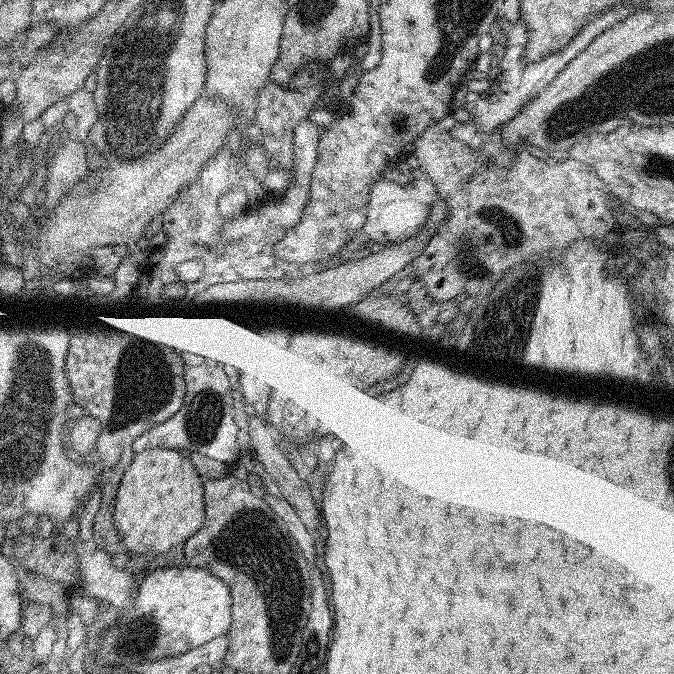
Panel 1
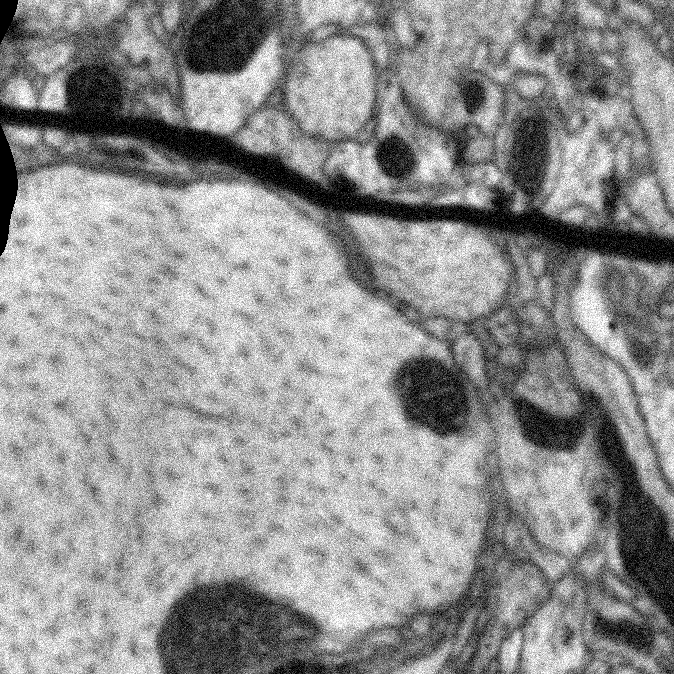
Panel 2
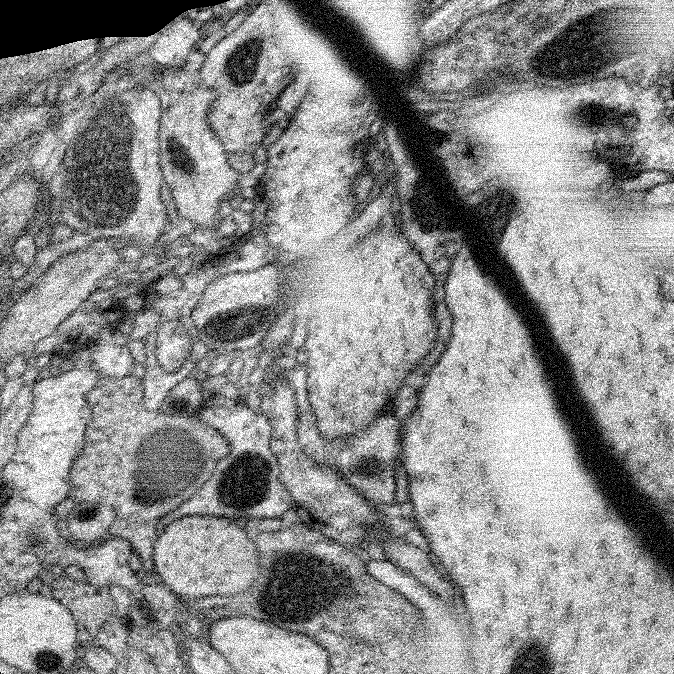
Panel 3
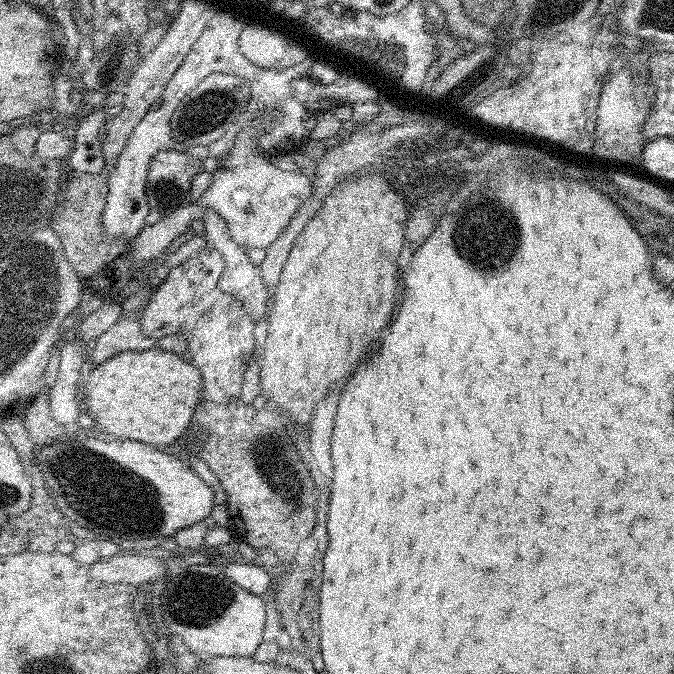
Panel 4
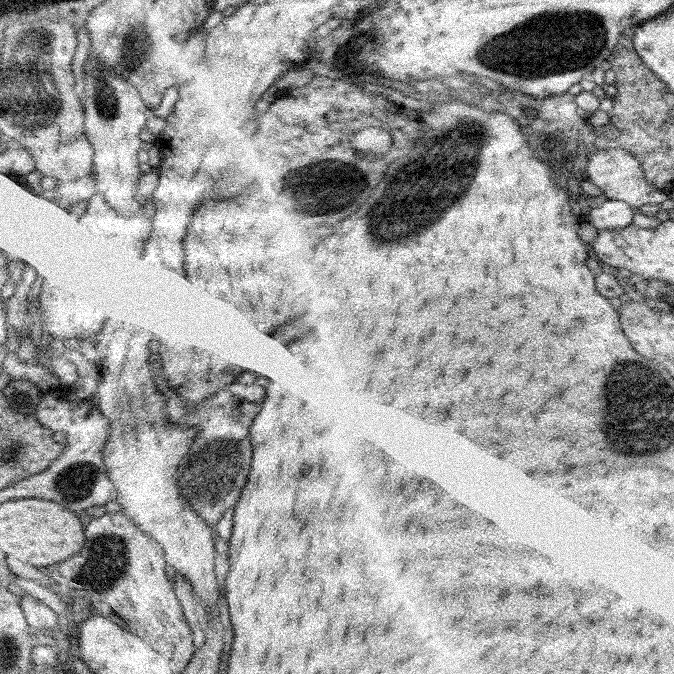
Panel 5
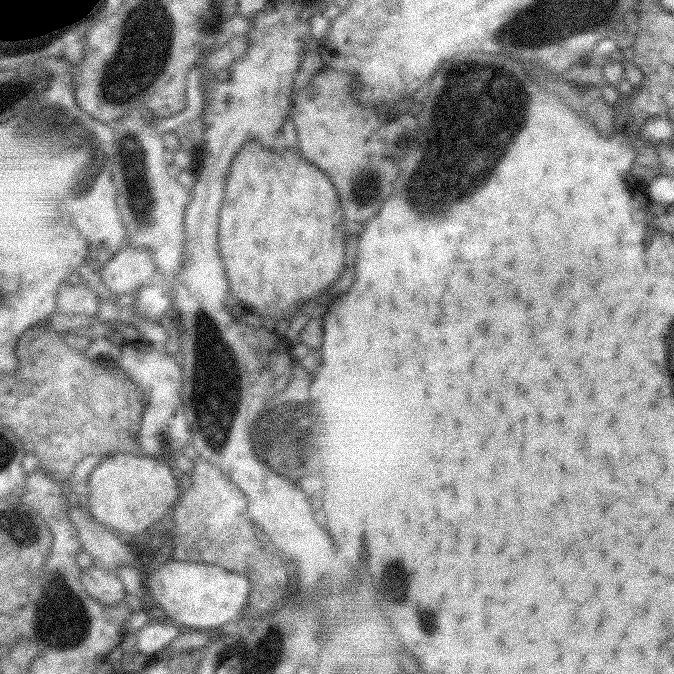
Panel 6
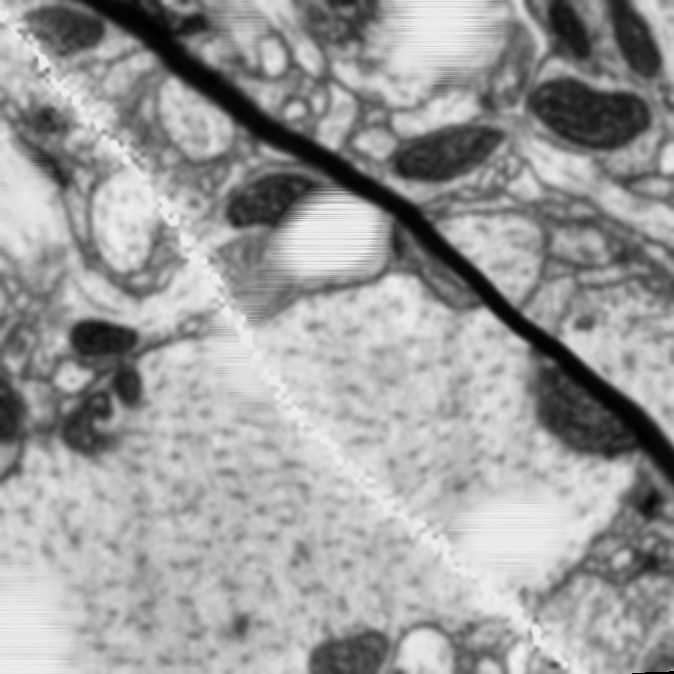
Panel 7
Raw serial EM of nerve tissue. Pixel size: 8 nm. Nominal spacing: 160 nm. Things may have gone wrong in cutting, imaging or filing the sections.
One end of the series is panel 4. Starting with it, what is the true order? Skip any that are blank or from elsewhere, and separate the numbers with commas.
4, 2, 1, 3, 5, 6, 7

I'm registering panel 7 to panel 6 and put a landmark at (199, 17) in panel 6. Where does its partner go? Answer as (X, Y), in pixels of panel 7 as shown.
(638, 173)

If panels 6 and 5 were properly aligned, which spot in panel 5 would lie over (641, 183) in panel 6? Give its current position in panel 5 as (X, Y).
(596, 213)

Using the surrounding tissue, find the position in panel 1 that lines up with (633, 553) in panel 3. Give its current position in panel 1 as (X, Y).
(466, 626)

